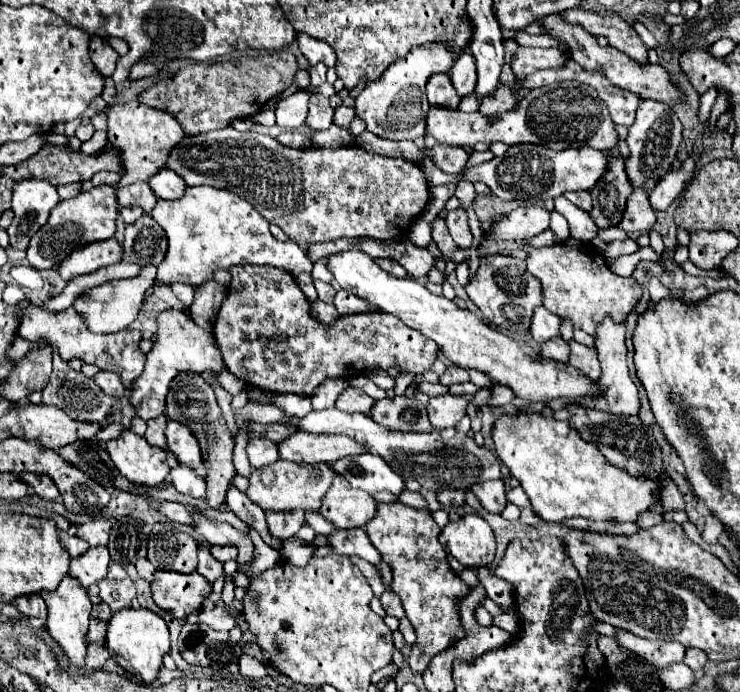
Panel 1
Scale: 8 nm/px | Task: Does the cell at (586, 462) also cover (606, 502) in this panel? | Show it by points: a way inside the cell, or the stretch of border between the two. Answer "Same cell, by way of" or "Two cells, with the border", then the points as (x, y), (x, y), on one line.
Same cell, by way of (606, 498)

